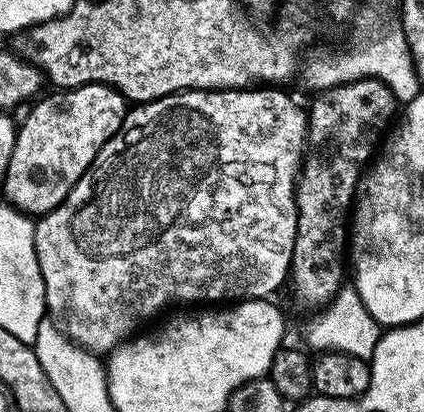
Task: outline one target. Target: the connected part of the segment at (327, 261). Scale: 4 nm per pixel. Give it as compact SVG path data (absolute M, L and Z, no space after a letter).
M372 77L322 90L316 97L311 109L309 105L306 110L307 143L301 176L295 183L297 235L289 274L289 289L291 285L296 303L310 311L328 305L344 284L345 246L355 191L397 108L393 91Z

